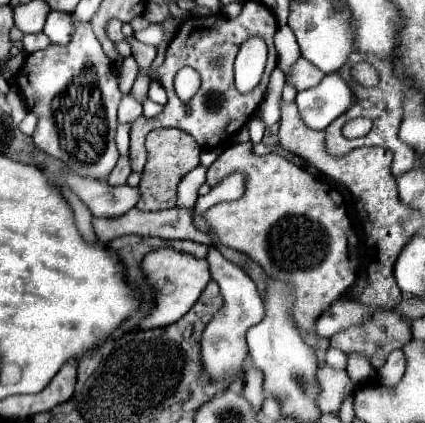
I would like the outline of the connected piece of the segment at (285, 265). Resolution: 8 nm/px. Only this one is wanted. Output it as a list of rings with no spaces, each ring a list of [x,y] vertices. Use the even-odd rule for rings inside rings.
[[[250,141],[234,143],[222,151],[216,163],[208,169],[208,185],[220,183],[234,171],[242,171],[246,175],[246,193],[238,201],[218,203],[204,211],[202,217],[210,231],[200,231],[194,225],[192,211],[182,207],[164,211],[140,211],[134,207],[118,219],[94,217],[94,231],[102,243],[110,243],[120,235],[132,233],[162,239],[192,239],[198,243],[220,241],[242,251],[256,261],[266,275],[294,285],[294,322],[299,329],[314,334],[318,319],[354,285],[358,273],[356,253],[359,238],[348,218],[343,195],[328,181],[318,179],[310,171],[292,165],[276,153],[262,157],[254,155]],[[320,189],[324,189],[324,193],[320,193]]]

